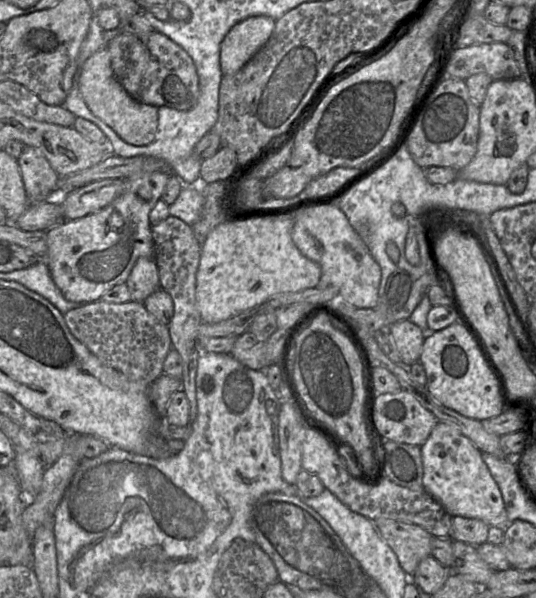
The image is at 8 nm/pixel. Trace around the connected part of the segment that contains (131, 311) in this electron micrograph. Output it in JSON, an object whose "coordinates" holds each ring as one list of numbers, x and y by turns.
{"coordinates":[[132,301,122,304,92,302,66,312,63,314,63,318,72,335,90,352,131,380,151,384,162,374,164,360,171,349,168,327,149,314,142,303]]}

